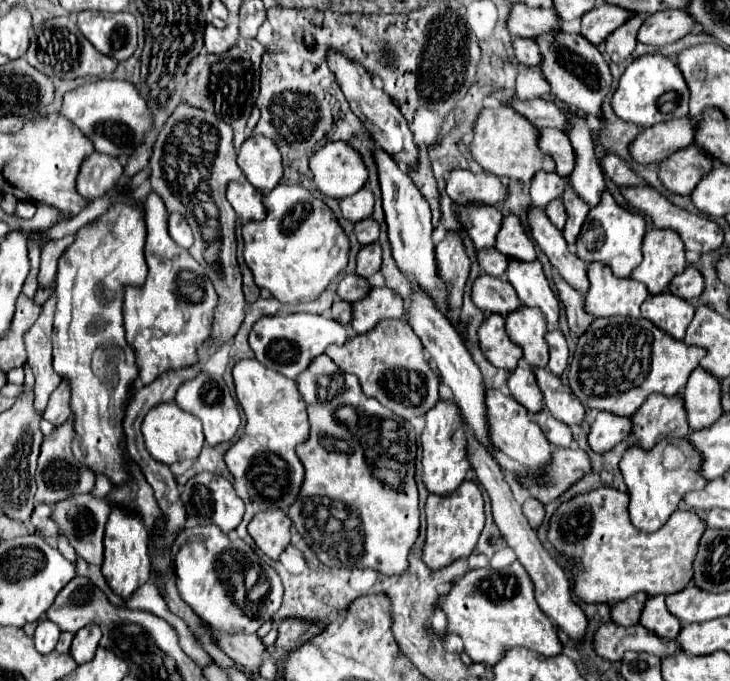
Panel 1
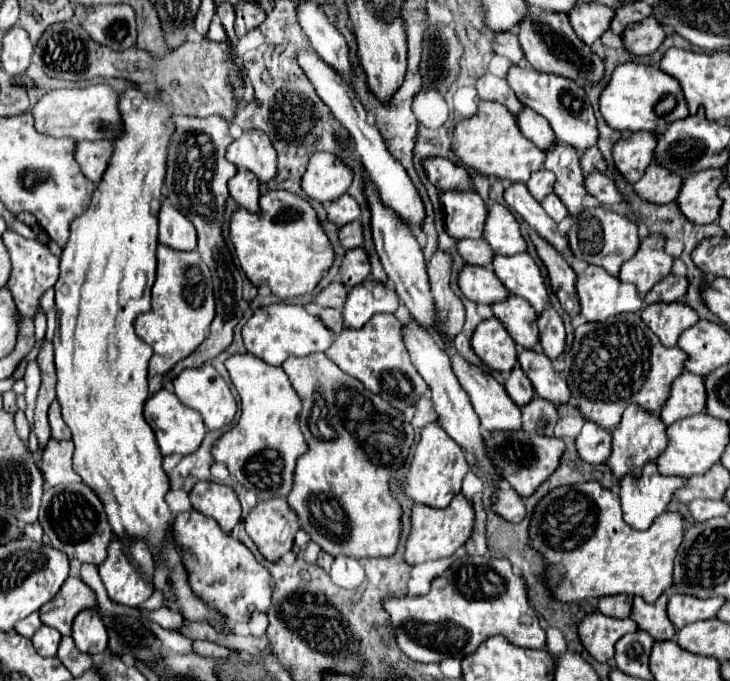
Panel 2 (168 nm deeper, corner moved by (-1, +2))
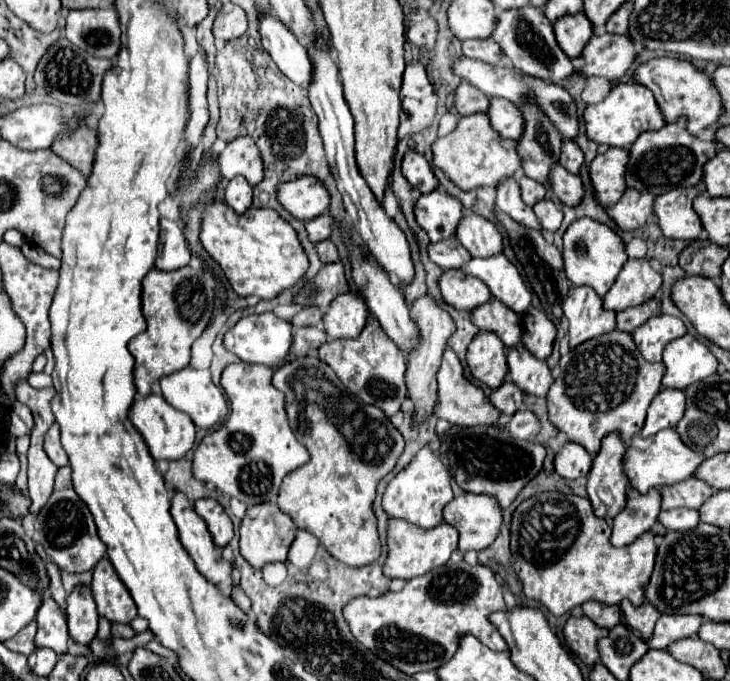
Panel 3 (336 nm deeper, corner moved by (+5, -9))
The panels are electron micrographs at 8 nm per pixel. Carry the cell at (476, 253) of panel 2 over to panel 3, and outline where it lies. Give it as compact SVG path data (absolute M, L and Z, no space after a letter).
M456 237L444 239L440 243L432 243L428 253L430 253L430 259L442 269L460 269L464 263L472 259L472 255L462 245L458 245Z

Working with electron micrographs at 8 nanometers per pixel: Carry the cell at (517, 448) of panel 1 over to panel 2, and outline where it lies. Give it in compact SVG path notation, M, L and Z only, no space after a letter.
M460 354L450 356L450 360L452 360L454 374L458 376L462 388L468 392L468 396L470 396L470 400L472 400L474 412L478 414L480 426L482 426L484 432L492 432L492 430L520 430L520 428L522 428L520 408L510 400L510 396L506 394L504 386L502 386L494 376L490 376L488 372L484 372L484 370L478 368L478 366L466 362Z

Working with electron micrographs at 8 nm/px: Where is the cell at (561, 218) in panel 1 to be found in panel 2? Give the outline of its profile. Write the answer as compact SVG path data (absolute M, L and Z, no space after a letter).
M548 194L544 200L542 200L542 208L546 210L546 214L556 220L556 222L562 222L566 216L568 216L568 210L566 206L562 204L562 200L556 196L556 194Z

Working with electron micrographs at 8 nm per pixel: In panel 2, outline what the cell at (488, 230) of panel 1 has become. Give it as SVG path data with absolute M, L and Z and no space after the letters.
M448 190L440 192L440 204L444 210L444 228L448 236L482 238L486 222L486 204L472 190Z

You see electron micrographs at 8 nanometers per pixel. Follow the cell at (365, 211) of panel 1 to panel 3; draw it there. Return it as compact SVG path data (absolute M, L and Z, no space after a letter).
M322 213L320 217L308 221L308 223L306 223L306 231L308 231L310 241L318 243L318 241L324 241L324 239L330 239L334 223L336 223L336 221L334 221L334 217L332 217L330 213Z

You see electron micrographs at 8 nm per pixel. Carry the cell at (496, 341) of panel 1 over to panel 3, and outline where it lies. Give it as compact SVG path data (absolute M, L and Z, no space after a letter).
M480 331L468 347L466 361L468 361L472 377L478 379L480 383L492 389L504 383L504 377L508 373L506 347L496 333Z

